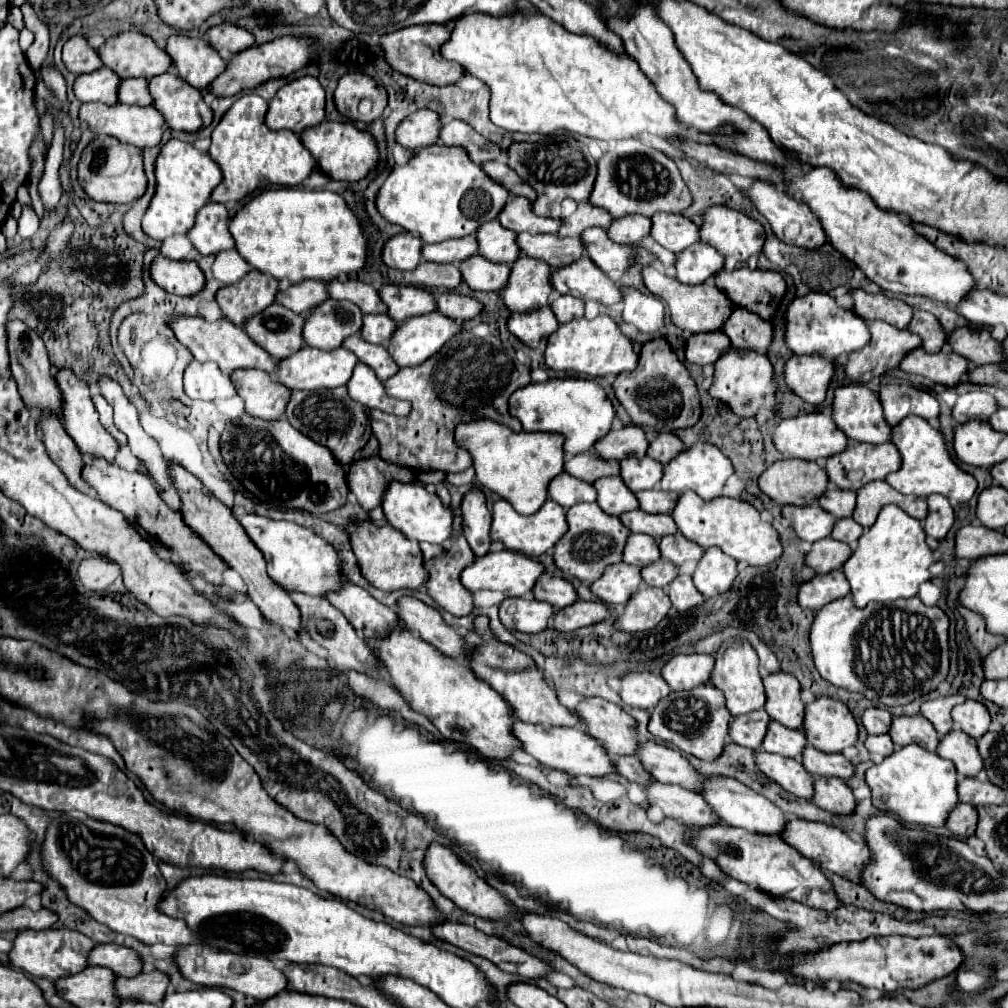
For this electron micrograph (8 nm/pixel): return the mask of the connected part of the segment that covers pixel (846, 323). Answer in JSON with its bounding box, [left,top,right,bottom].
[785,292,869,360]

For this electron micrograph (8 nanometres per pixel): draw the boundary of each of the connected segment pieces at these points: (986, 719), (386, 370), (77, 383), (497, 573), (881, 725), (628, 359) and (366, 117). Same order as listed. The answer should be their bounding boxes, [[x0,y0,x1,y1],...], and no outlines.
[[953,700,991,740],[343,336,399,382],[55,370,119,462],[461,550,543,598],[861,708,893,734],[545,314,639,376],[335,74,387,124]]

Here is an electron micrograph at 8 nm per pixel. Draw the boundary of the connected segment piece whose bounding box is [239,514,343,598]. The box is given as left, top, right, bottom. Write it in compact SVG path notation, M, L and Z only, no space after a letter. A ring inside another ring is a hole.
M245 514L239 518L239 522L249 538L253 538L257 548L261 548L271 580L285 592L303 592L325 598L329 592L337 592L343 586L343 560L339 558L337 550L315 532L295 522L277 522L257 514Z

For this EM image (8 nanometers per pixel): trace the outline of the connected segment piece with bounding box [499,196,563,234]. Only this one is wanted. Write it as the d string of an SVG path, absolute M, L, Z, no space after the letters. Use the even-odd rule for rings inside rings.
M515 196L505 206L505 212L501 212L499 222L501 222L501 226L505 226L507 230L513 230L513 232L533 232L533 234L549 232L549 234L557 234L563 220L537 216L533 212L533 204L531 204L529 198Z

